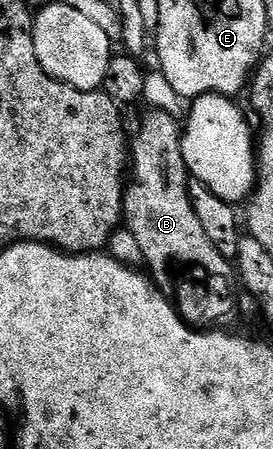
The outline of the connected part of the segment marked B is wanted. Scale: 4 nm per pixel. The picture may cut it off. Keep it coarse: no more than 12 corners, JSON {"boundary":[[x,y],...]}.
{"boundary":[[146,111],[123,224],[197,330],[237,308],[230,261],[189,198],[182,129]]}

